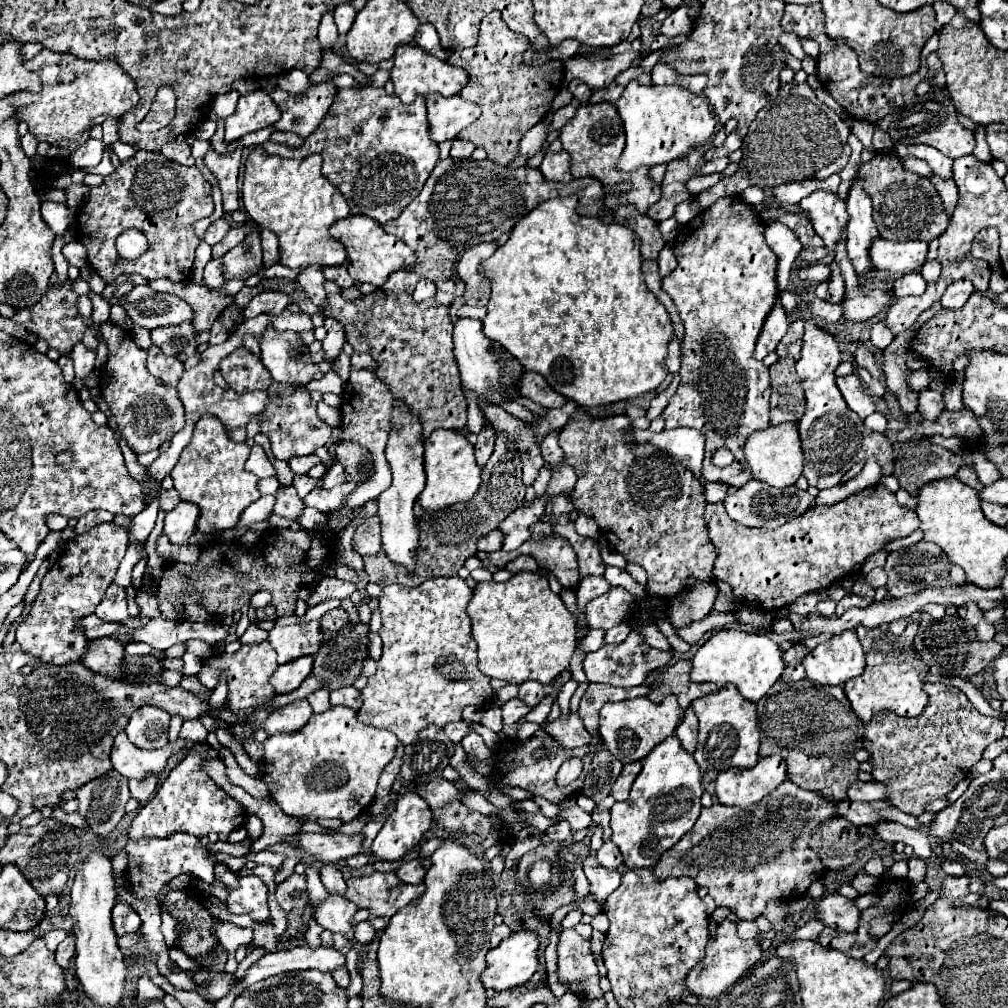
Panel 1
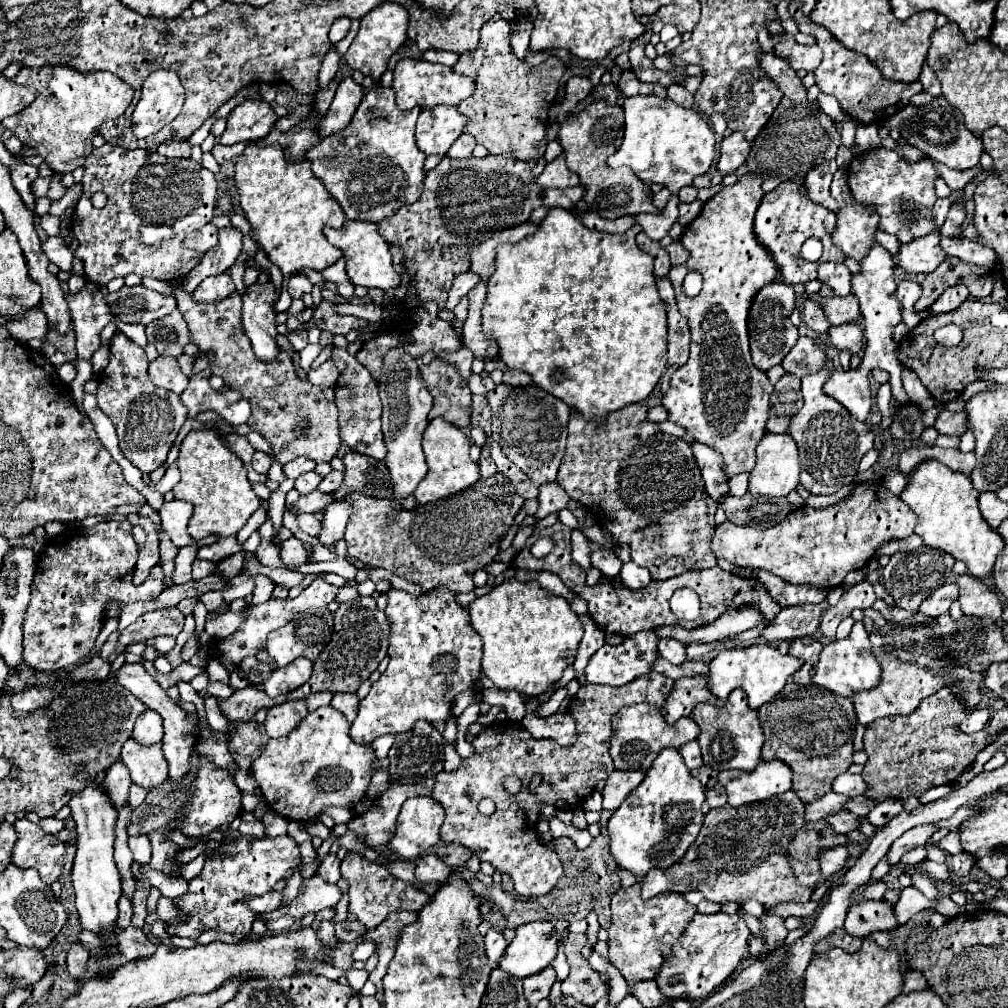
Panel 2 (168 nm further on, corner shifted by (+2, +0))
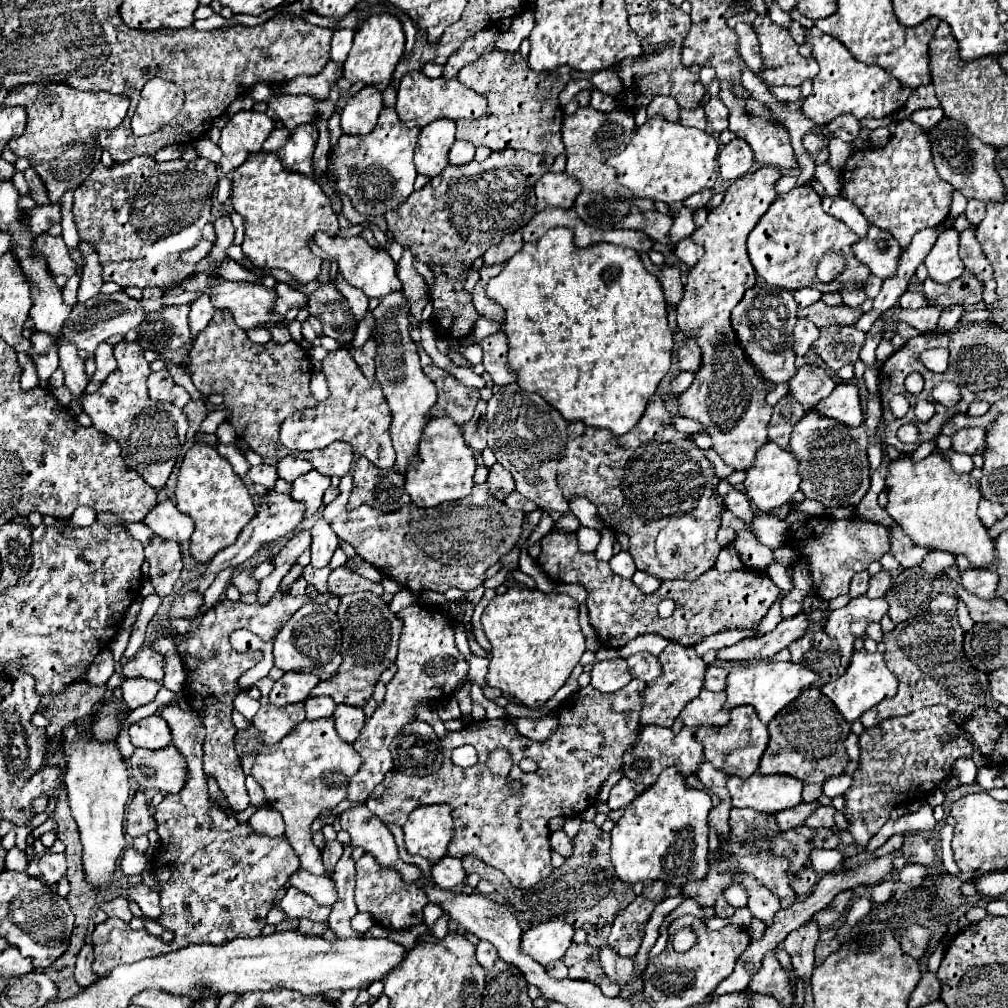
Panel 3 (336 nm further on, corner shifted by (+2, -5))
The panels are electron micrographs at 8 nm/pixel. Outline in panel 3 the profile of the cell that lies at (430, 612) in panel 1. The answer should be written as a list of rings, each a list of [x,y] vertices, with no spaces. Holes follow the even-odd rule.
[[[411,605],[399,613],[405,627],[399,639],[397,653],[397,675],[391,683],[387,683],[385,703],[367,719],[361,735],[353,743],[353,749],[361,755],[361,769],[351,777],[347,787],[349,801],[365,801],[375,785],[383,781],[383,777],[394,767],[393,757],[389,746],[393,737],[401,731],[403,725],[415,719],[415,707],[423,701],[445,701],[453,695],[453,689],[467,675],[469,663],[459,653],[453,637],[453,625],[443,615],[443,611],[435,605]]]

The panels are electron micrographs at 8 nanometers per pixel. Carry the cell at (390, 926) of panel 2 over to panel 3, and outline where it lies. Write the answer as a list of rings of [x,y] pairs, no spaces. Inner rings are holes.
[[[427,903],[427,905],[425,905],[425,911],[423,911],[425,925],[427,925],[427,927],[433,927],[433,923],[441,917],[441,913],[443,913],[443,909],[441,909],[439,903]]]

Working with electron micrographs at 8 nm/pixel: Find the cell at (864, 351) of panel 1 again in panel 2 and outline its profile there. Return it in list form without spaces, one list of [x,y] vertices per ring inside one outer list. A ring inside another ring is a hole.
[[[841,324],[829,328],[829,344],[839,350],[849,350],[851,354],[861,354],[865,348],[863,330],[857,324]]]

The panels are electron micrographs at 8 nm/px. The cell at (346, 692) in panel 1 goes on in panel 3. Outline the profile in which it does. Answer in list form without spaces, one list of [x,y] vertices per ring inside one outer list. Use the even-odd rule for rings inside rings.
[[[337,705],[335,713],[333,713],[333,719],[335,719],[337,733],[347,743],[353,743],[359,737],[363,725],[365,725],[363,709],[355,709],[351,705]]]

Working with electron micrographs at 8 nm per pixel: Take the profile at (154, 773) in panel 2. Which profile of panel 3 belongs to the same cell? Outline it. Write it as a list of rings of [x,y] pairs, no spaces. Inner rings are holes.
[[[175,745],[159,751],[135,749],[131,757],[131,777],[143,789],[179,793],[187,781],[187,763]]]

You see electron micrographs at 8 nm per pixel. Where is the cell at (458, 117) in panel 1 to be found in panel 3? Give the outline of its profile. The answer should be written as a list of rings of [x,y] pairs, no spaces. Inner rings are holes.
[[[435,121],[421,129],[419,143],[415,149],[415,167],[419,175],[435,177],[447,165],[449,147],[455,141],[455,123],[453,121]]]

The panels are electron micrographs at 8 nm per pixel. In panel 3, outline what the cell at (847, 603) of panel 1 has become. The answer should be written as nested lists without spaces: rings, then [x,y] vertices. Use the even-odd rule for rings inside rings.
[[[867,595],[855,597],[849,601],[849,605],[829,613],[825,629],[839,643],[839,651],[841,651],[838,677],[845,673],[845,669],[851,663],[851,655],[855,651],[855,647],[853,647],[855,639],[863,637],[867,625],[873,621],[879,621],[885,613],[887,613],[887,601],[883,597],[869,599]]]

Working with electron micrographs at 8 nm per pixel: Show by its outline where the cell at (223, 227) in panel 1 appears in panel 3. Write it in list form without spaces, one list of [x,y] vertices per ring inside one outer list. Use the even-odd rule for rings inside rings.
[[[201,239],[201,241],[197,243],[197,247],[181,253],[181,261],[185,261],[185,263],[197,263],[197,261],[201,261],[201,259],[205,259],[205,257],[209,255],[211,247],[213,247],[213,245],[211,245],[209,241]]]

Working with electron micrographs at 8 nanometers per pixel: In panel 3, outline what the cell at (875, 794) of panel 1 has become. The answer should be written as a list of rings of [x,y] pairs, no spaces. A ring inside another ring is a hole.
[[[835,775],[835,777],[829,777],[825,783],[823,783],[823,793],[829,795],[829,797],[837,797],[837,795],[843,795],[851,785],[851,777],[849,775]]]

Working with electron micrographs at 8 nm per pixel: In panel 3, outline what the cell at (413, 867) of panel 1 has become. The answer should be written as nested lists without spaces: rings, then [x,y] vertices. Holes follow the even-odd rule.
[[[449,855],[443,861],[439,861],[439,865],[433,865],[431,873],[433,873],[435,883],[443,889],[453,889],[455,885],[463,883],[467,877],[467,873],[461,865],[461,859],[455,859]]]

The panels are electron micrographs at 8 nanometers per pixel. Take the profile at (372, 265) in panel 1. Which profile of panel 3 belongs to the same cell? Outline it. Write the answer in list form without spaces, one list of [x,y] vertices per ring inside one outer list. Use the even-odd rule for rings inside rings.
[[[323,231],[313,235],[313,241],[317,243],[319,249],[323,249],[329,257],[333,257],[339,265],[339,273],[343,275],[343,279],[355,287],[361,289],[367,297],[385,297],[393,291],[401,289],[401,281],[395,275],[395,261],[391,259],[391,255],[387,251],[379,251],[375,247],[371,247],[363,237],[351,237],[351,239],[341,239],[341,237],[329,237]]]

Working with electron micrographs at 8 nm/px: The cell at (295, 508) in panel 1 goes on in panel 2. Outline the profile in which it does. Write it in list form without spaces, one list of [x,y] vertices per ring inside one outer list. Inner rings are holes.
[[[297,512],[295,516],[297,516],[297,524],[299,524],[299,528],[301,528],[305,534],[309,534],[309,536],[317,536],[317,534],[319,534],[319,530],[321,530],[321,522],[319,522],[313,514]]]

